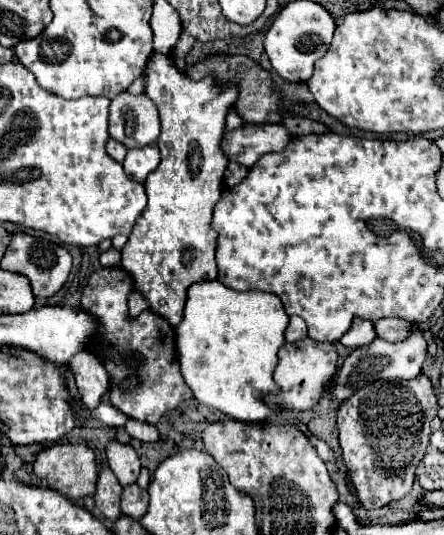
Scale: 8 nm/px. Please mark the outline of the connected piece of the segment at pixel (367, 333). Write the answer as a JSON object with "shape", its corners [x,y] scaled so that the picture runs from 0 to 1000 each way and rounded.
{"shape":[[[802,594],[802,598],[793,602],[793,613],[788,613],[761,639],[775,643],[775,647],[784,647],[784,650],[806,650],[806,647],[824,647],[824,643],[838,639],[842,632],[847,632],[847,624],[842,624],[838,602]]]}

